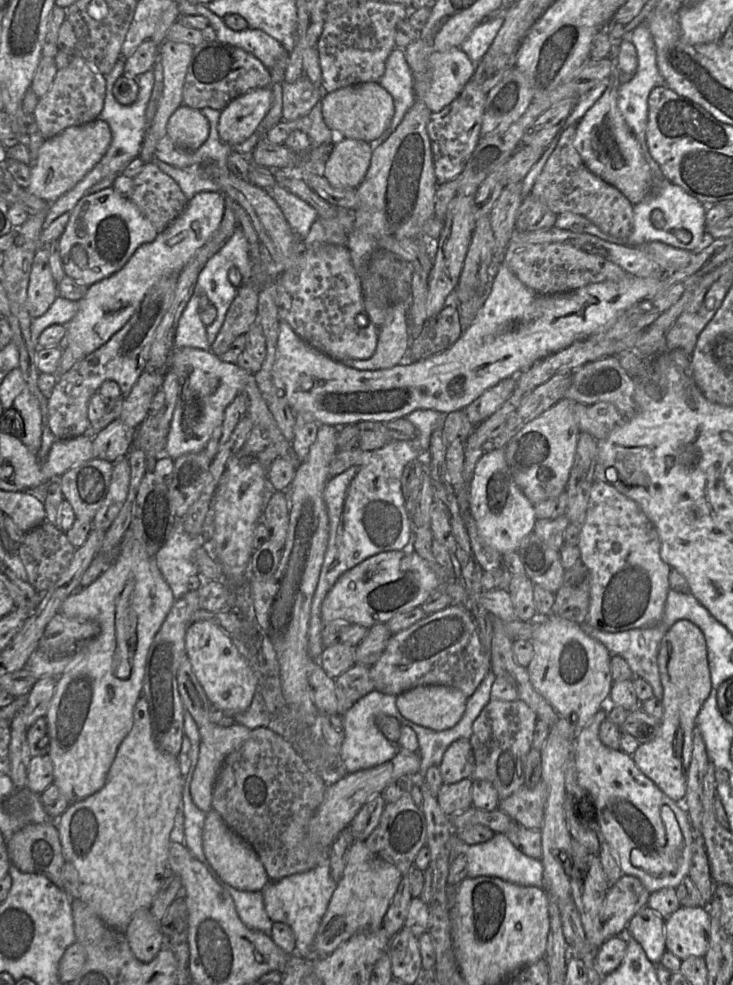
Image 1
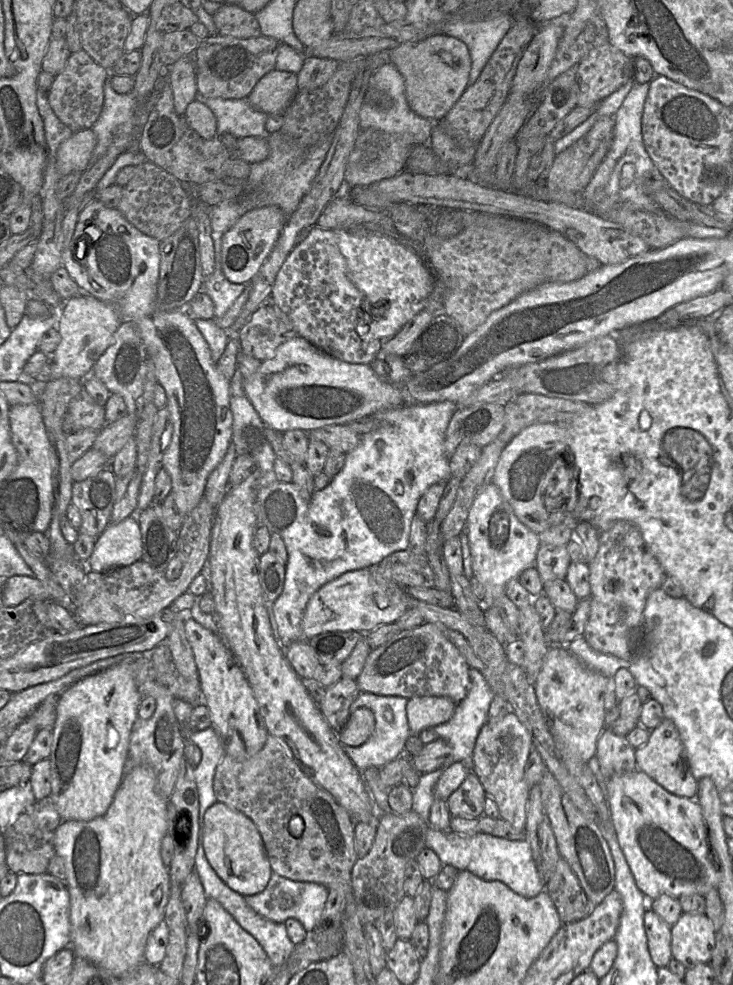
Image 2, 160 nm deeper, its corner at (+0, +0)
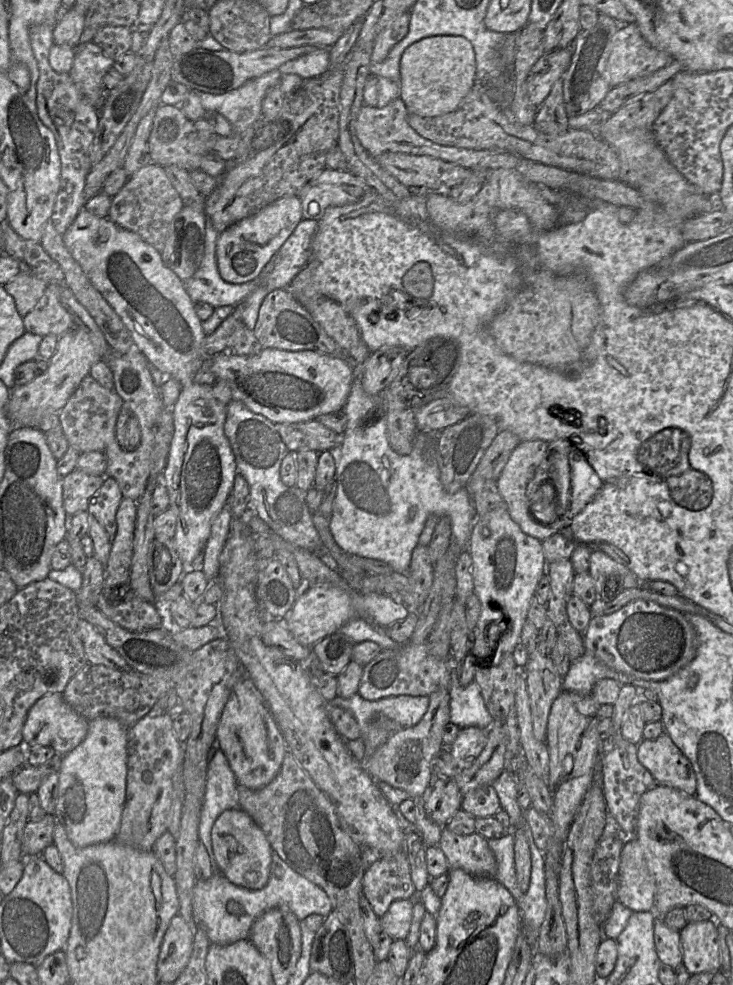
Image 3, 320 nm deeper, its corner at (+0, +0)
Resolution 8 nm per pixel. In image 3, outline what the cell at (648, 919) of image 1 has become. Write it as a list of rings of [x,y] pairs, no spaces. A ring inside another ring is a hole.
[[[657,918],[654,923],[654,943],[657,955],[663,964],[673,969],[682,965],[680,931],[667,926],[662,918]]]

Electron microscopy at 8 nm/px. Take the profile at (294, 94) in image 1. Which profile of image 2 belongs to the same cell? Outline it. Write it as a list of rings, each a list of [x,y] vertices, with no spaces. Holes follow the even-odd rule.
[[[306,55],[301,70],[296,74],[298,90],[323,86],[334,75],[338,66],[337,60]]]

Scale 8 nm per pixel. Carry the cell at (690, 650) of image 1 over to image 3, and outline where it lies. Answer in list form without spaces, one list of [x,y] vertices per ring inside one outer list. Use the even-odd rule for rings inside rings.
[[[667,733],[653,740],[642,740],[637,746],[637,756],[658,784],[696,796],[697,780],[693,767]]]

